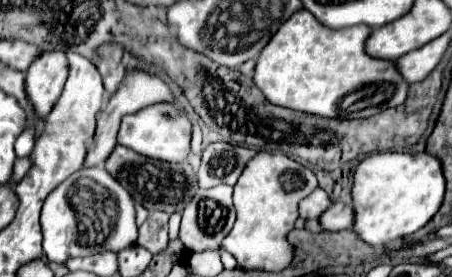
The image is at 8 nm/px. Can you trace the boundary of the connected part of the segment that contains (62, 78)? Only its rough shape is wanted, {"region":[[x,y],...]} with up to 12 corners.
{"region":[[41,51],[25,77],[29,101],[43,117],[67,81],[63,51]]}

